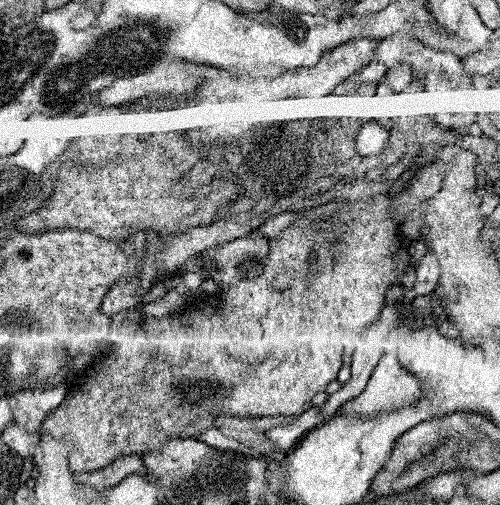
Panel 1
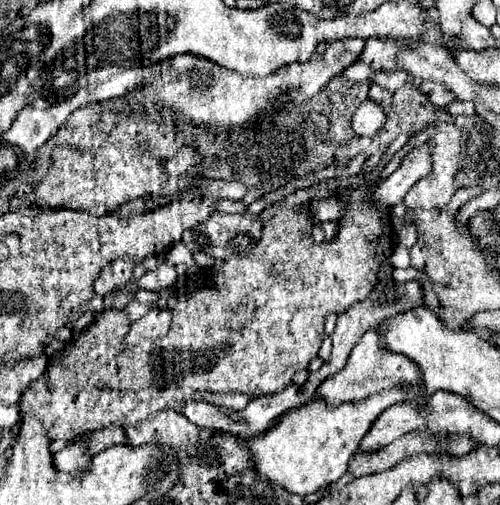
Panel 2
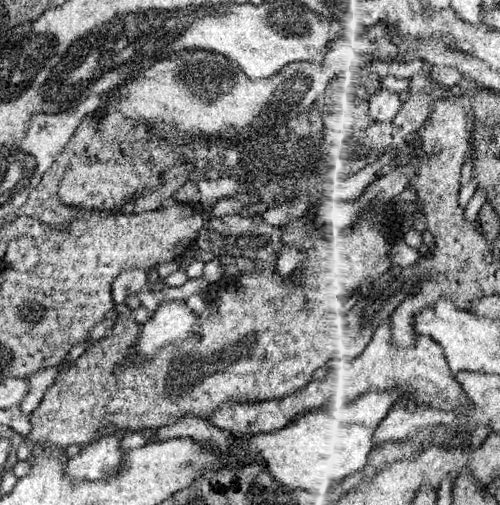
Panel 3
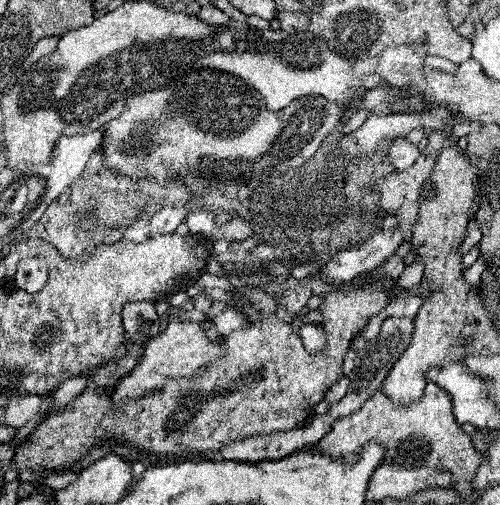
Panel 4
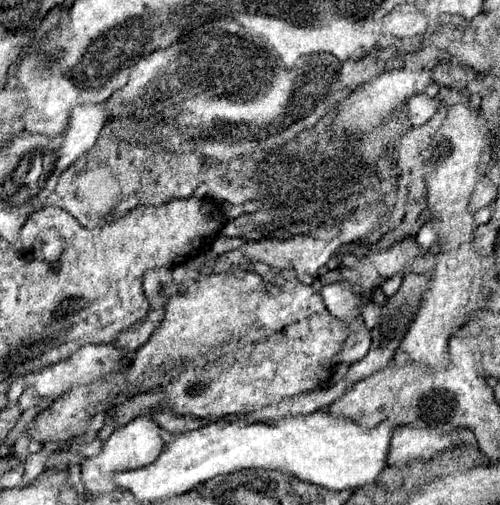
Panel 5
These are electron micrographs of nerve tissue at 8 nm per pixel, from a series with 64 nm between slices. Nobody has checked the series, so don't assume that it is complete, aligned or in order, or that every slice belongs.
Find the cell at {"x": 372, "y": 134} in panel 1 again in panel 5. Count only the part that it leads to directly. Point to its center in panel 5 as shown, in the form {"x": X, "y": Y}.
{"x": 422, "y": 107}

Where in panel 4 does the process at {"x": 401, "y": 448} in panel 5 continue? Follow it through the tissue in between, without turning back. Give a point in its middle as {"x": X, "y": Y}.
{"x": 388, "y": 481}

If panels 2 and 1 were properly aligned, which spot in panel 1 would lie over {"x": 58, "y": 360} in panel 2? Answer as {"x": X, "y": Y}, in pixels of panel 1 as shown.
{"x": 78, "y": 386}

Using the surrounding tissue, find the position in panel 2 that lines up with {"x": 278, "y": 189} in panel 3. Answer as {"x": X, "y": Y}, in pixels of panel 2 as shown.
{"x": 265, "y": 190}

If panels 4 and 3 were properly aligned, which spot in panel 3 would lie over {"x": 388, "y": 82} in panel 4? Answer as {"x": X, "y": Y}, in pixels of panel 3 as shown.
{"x": 370, "y": 32}

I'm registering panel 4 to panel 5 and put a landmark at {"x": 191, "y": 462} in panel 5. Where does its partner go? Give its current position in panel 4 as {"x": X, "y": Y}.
{"x": 166, "y": 498}

